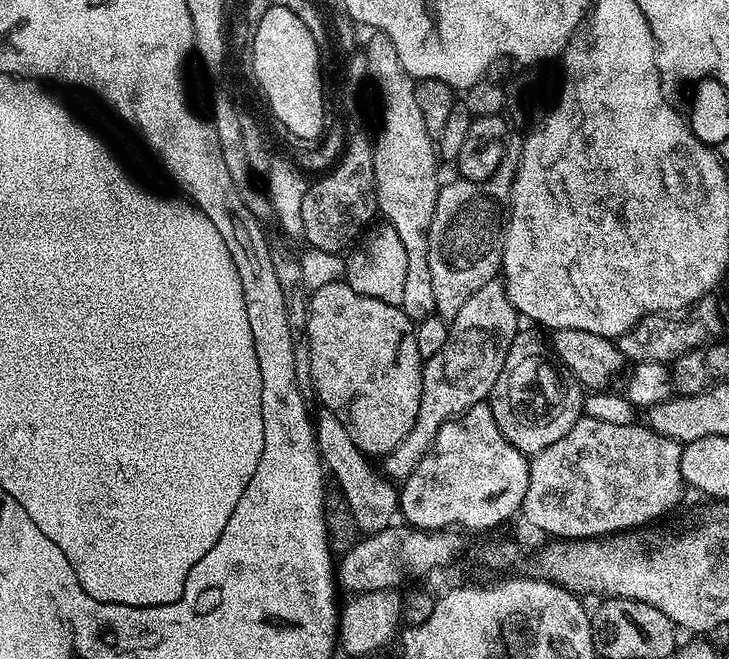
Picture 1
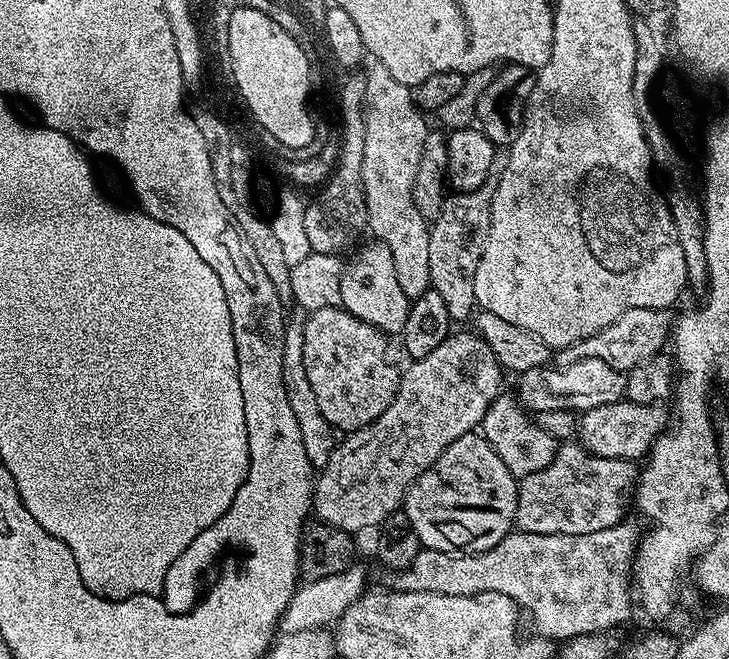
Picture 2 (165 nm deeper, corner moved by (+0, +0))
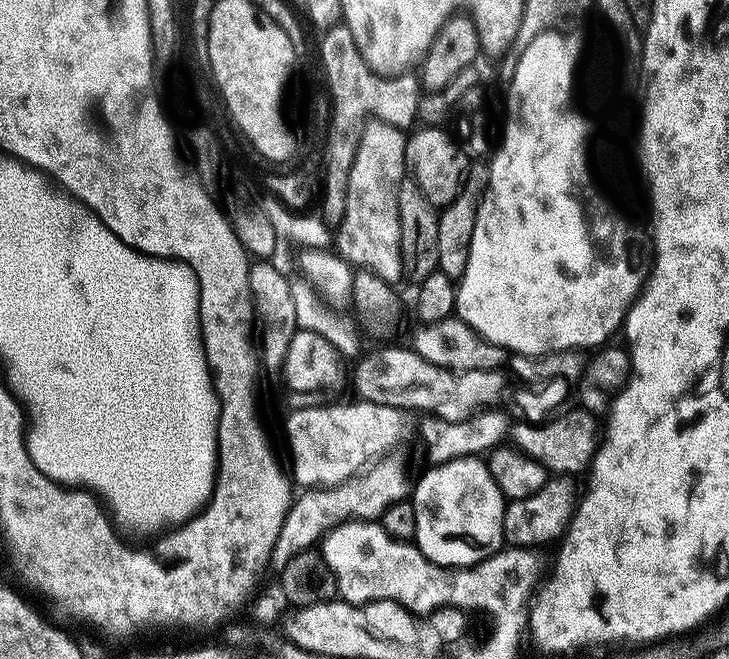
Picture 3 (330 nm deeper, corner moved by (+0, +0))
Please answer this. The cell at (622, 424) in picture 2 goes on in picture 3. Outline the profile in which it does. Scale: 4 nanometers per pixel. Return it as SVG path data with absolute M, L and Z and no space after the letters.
M587 410L580 412L564 412L553 415L539 423L513 423L510 428L510 440L520 451L534 458L543 468L552 474L576 474L572 472L589 471L592 459L596 457L598 447L597 417Z

